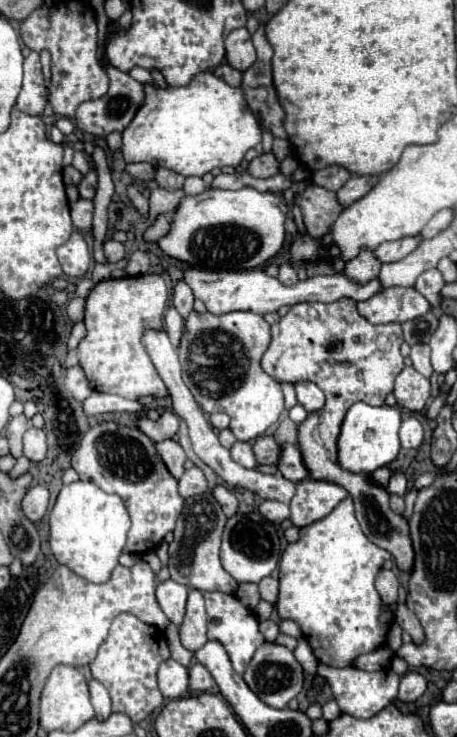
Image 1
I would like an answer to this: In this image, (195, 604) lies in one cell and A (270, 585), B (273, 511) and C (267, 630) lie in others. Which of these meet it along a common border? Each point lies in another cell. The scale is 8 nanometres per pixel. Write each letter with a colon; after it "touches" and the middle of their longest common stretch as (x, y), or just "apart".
A: apart
B: apart
C: apart

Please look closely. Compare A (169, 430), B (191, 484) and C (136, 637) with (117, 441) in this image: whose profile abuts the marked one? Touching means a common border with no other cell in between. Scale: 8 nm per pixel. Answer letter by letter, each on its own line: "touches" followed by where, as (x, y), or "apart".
A: touches (144, 434)
B: touches (178, 491)
C: apart

